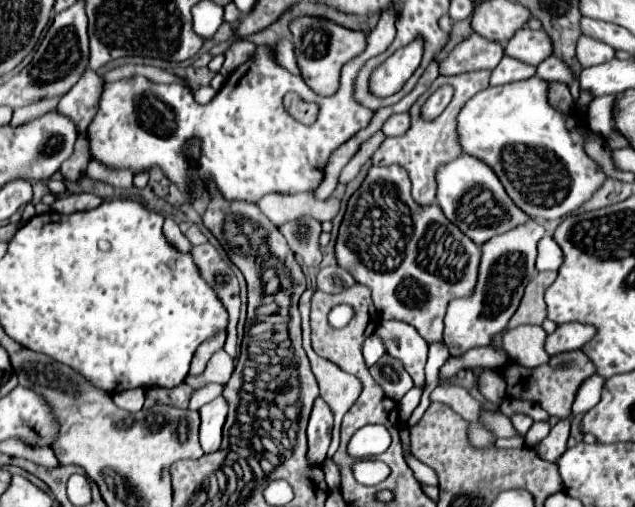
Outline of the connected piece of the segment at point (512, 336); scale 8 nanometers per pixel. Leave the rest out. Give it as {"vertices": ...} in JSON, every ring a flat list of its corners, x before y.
{"vertices":[[521,325,503,333,503,349,515,363,533,369,549,361,543,349,545,337,547,333,540,325]]}

